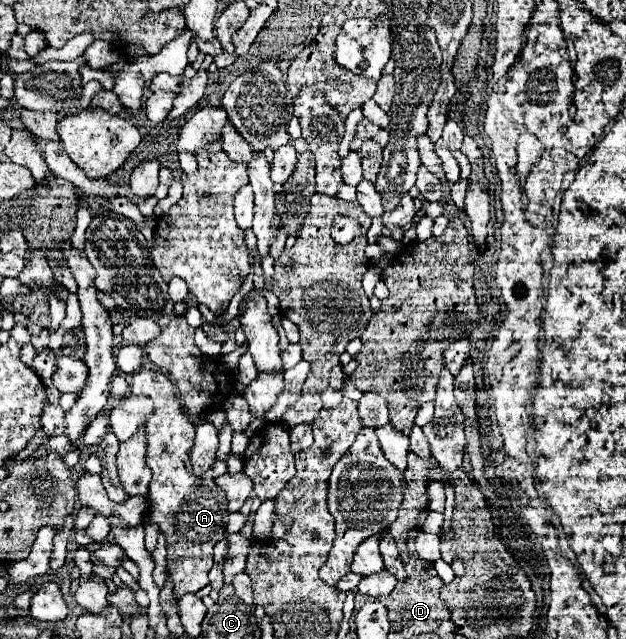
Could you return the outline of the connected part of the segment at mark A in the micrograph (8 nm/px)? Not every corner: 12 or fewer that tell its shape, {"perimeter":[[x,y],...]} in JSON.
{"perimeter":[[141,368],[149,516],[167,542],[175,598],[209,584],[227,498],[195,476],[195,424],[175,386]]}

